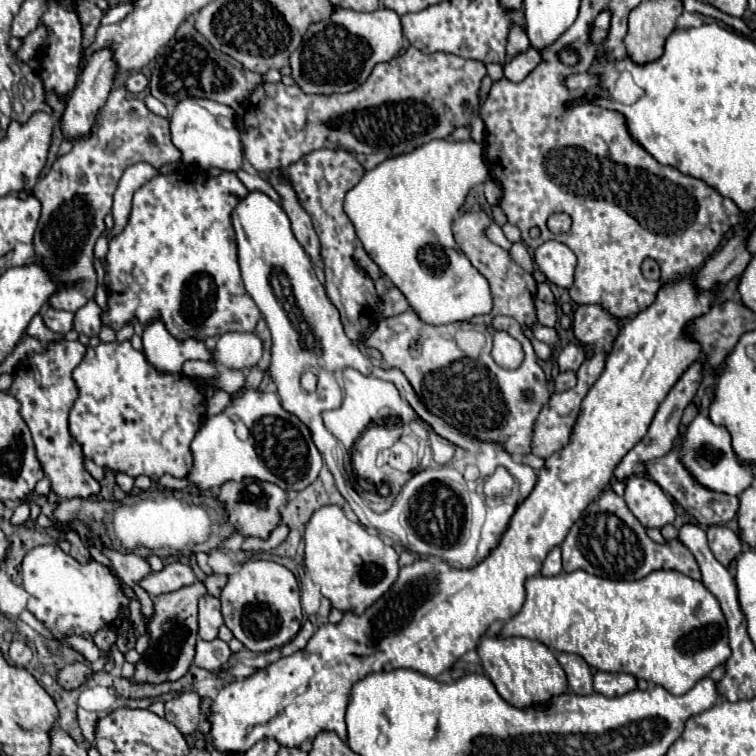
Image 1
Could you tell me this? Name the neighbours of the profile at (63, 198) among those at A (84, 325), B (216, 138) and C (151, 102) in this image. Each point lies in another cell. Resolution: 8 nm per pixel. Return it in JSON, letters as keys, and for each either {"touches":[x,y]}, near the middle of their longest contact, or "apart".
{"A":{"touches":[84,304]},"B":{"touches":[173,142]},"C":{"touches":[151,111]}}

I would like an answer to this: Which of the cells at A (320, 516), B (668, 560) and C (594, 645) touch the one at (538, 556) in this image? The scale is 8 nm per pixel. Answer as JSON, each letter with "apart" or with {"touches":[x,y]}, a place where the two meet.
{"A":{"touches":[376,600]},"B":{"touches":[581,514]},"C":{"touches":[524,600]}}

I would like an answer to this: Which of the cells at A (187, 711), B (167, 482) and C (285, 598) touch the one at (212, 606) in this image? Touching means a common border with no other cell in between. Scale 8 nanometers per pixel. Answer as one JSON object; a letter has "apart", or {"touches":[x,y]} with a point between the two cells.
{"A":"apart","B":"apart","C":{"touches":[221,611]}}

